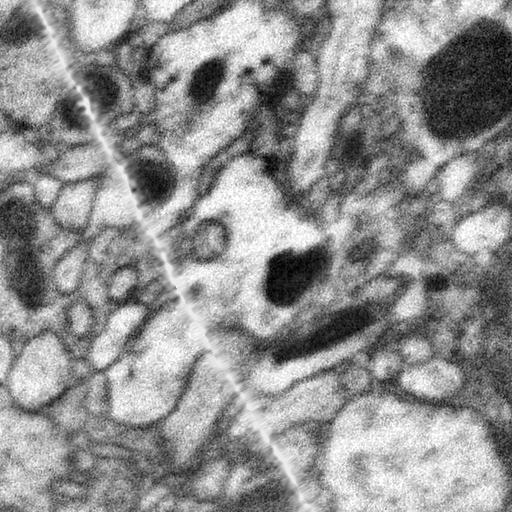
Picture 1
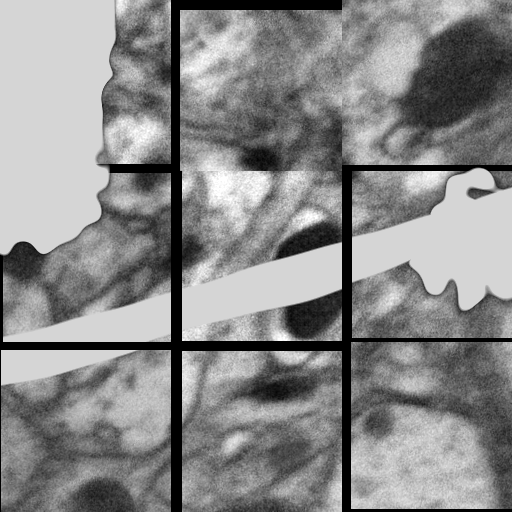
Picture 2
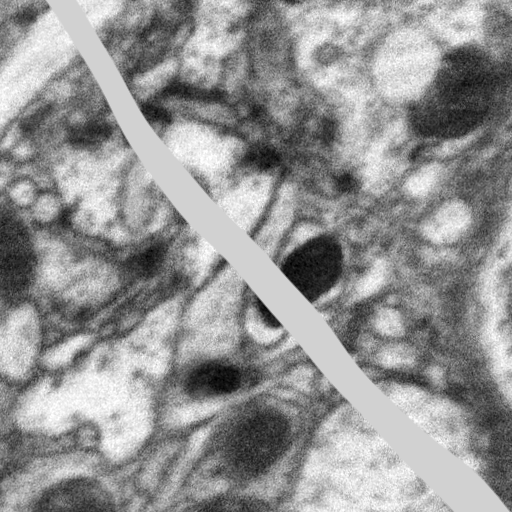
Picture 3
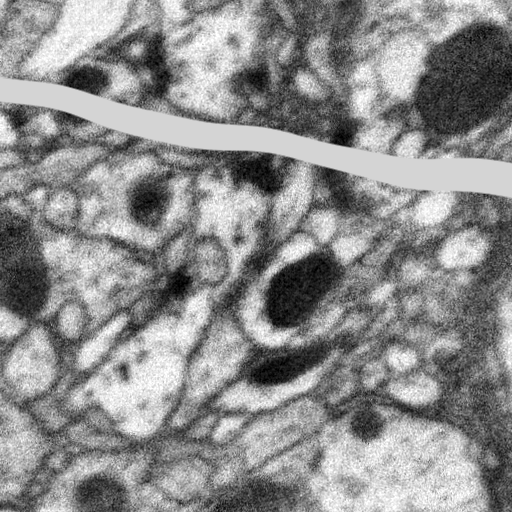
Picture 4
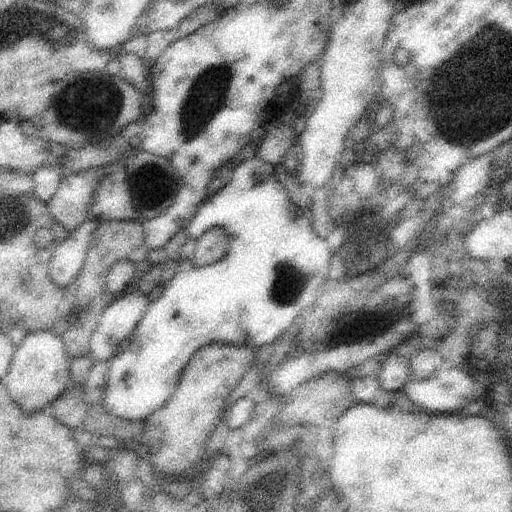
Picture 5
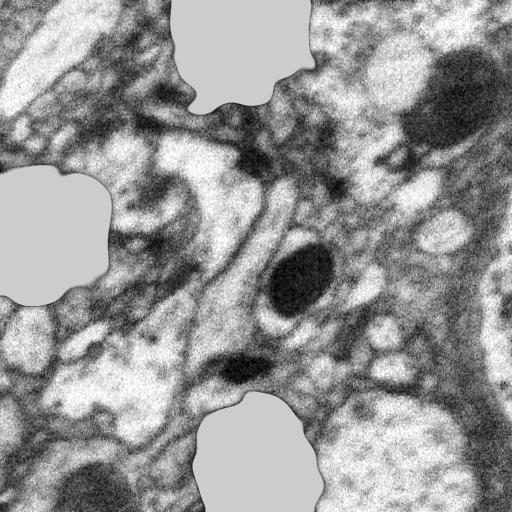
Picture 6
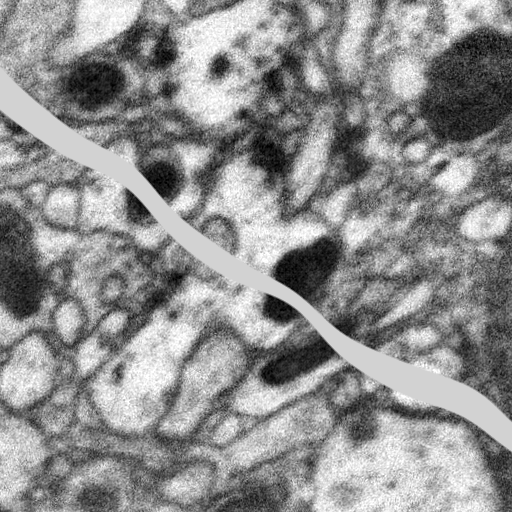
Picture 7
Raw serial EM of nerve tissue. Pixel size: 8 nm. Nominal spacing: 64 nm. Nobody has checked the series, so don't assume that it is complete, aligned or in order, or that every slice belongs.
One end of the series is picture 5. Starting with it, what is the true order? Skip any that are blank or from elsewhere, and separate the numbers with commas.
5, 1, 7, 4, 2, 6, 3

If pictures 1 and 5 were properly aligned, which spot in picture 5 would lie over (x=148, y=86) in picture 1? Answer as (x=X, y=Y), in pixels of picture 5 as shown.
(x=151, y=92)

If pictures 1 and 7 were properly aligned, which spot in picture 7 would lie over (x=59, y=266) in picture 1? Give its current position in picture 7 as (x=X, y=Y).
(x=51, y=269)

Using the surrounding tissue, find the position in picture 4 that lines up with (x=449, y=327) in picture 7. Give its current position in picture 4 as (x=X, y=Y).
(x=437, y=356)

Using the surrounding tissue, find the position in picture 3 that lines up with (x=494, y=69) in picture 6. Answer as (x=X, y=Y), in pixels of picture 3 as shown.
(x=503, y=62)

